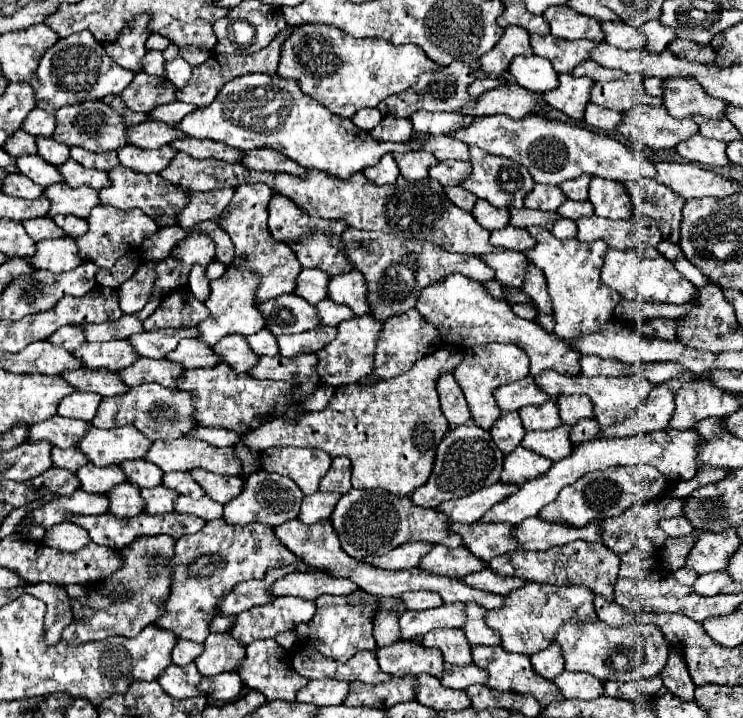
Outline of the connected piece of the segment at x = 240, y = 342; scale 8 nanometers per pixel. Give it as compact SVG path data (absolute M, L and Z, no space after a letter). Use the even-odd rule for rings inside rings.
M226 336L214 346L214 352L220 362L228 364L234 372L248 372L248 368L252 368L258 360L258 356L248 348L244 336Z

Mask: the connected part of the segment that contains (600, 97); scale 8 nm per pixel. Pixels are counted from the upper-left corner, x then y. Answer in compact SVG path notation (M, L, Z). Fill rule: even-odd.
M626 74L624 78L612 82L596 82L590 100L602 108L618 112L626 112L636 104L650 104L650 106L662 104L662 98L654 98L646 92L644 78L636 74Z

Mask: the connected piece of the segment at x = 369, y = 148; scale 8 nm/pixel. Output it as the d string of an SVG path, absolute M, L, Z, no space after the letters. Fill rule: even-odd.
M248 74L230 80L208 108L200 108L192 116L186 116L178 128L190 138L222 142L244 152L272 148L304 168L316 168L340 180L348 180L352 174L378 164L388 152L420 150L416 140L404 144L372 140L368 132L354 126L352 120L332 114L320 102L300 92L294 80L280 80L276 74Z

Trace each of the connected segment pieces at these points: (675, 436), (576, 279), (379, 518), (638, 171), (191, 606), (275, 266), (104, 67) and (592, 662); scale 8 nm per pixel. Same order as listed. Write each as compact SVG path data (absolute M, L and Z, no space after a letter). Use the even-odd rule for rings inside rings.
M660 430L650 432L644 436L632 436L632 438L616 438L616 440L590 440L578 444L568 458L562 458L552 464L552 468L534 480L528 480L518 488L516 494L504 498L500 504L494 504L480 522L492 524L492 522L506 522L506 524L520 524L528 516L538 516L538 512L556 500L558 492L582 478L588 472L594 470L606 470L608 466L634 466L634 464L650 464L656 466L668 480L690 480L696 474L696 446L700 442L700 436L694 430Z
M538 226L526 228L528 234L536 240L534 248L528 248L526 258L538 266L548 282L548 294L554 302L554 334L558 338L576 336L576 332L592 332L604 324L604 320L612 318L614 306L620 302L620 294L600 280L600 268L604 264L604 256L608 252L608 244L602 240L594 244L570 240L558 240L548 230Z
M352 488L348 494L344 494L332 516L330 522L340 538L340 544L344 552L352 558L360 556L380 556L396 548L398 544L406 542L430 542L430 544L444 544L448 548L458 548L460 536L448 532L448 520L442 512L436 512L432 508L420 508L410 502L410 498L392 496L384 490L356 490Z
M480 116L474 118L472 126L460 132L452 132L450 136L466 144L476 144L488 154L512 158L514 162L526 166L534 182L540 184L558 186L566 180L578 178L582 172L618 182L654 178L656 174L652 162L646 160L642 150L630 150L610 136L600 136L586 128L544 120L540 116L528 116L528 120L512 120L508 116Z
M212 520L206 522L206 526L196 532L182 536L174 540L174 556L170 558L170 568L172 568L172 586L170 586L170 596L164 600L164 614L154 622L160 630L170 630L176 638L186 638L192 642L204 642L208 632L208 620L216 616L216 602L224 592L230 592L238 582L242 580L252 580L264 576L264 572L272 566L284 566L284 564L294 564L296 556L284 548L270 526L266 524L248 524L244 528L230 528L224 524L224 520Z
M262 182L238 186L232 202L226 208L226 214L224 214L226 218L220 222L220 228L230 234L232 244L234 244L234 260L230 266L250 270L260 280L258 288L256 288L256 304L262 304L270 298L278 298L284 292L286 294L294 292L296 276L302 268L300 262L296 260L296 254L292 252L292 248L272 240L272 236L268 232L268 202L270 202L270 198L272 198L272 190Z
M78 32L68 38L60 38L40 60L40 66L32 78L32 88L36 92L36 102L48 112L56 112L66 104L80 104L88 100L102 100L110 94L120 94L134 74L120 68L104 50L104 46L90 34Z
M568 620L554 636L554 642L562 648L564 668L570 672L588 672L594 678L634 682L644 678L658 676L668 660L670 648L664 640L664 634L656 624L626 624L626 626L608 626L602 620L578 622Z

